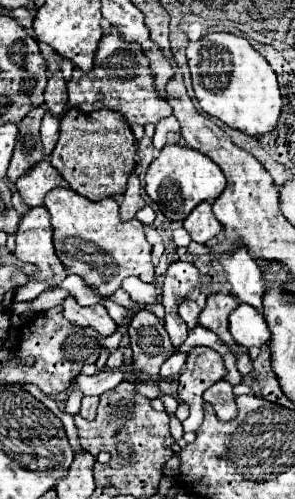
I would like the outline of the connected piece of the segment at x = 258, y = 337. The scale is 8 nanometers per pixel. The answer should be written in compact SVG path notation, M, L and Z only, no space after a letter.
M241 303L229 317L229 331L233 335L233 339L249 349L249 347L261 347L263 343L269 341L269 327L263 319L263 315L251 307Z

